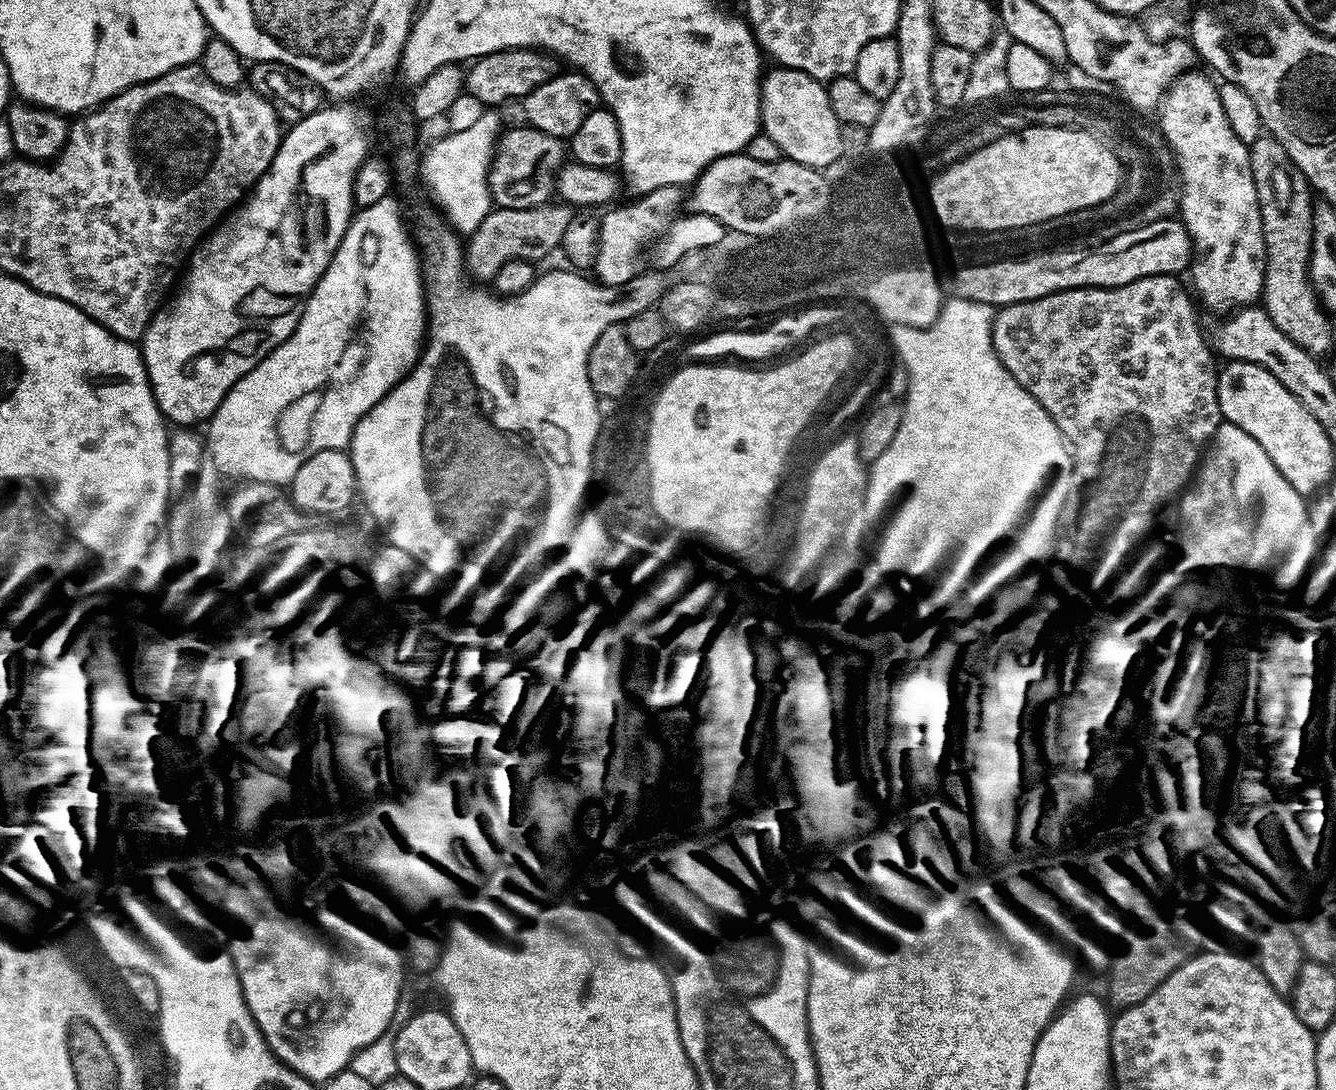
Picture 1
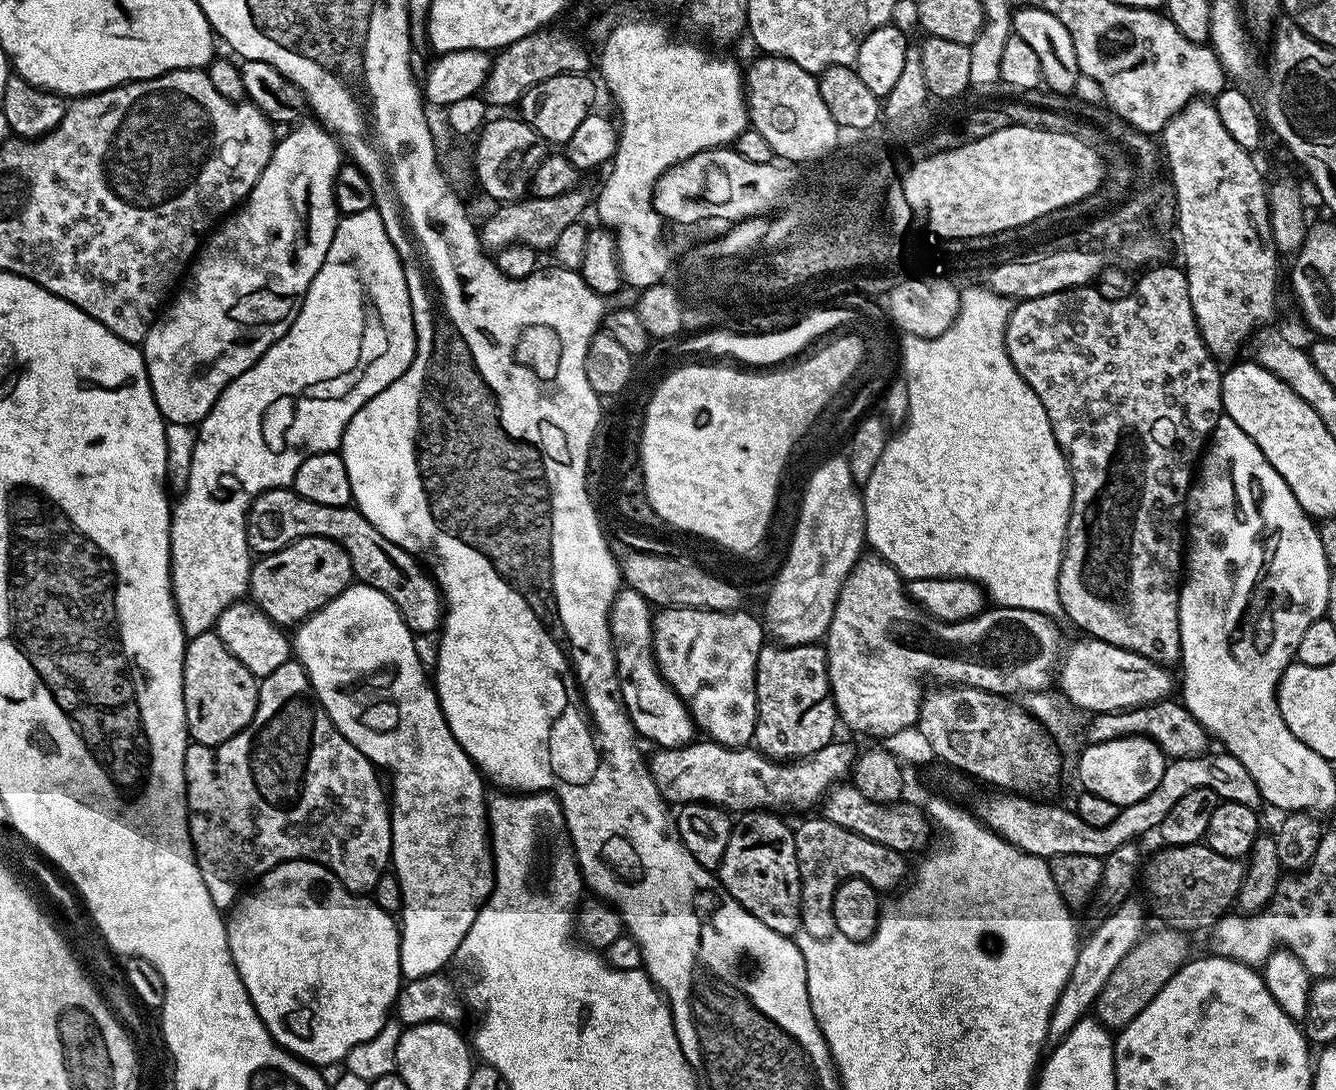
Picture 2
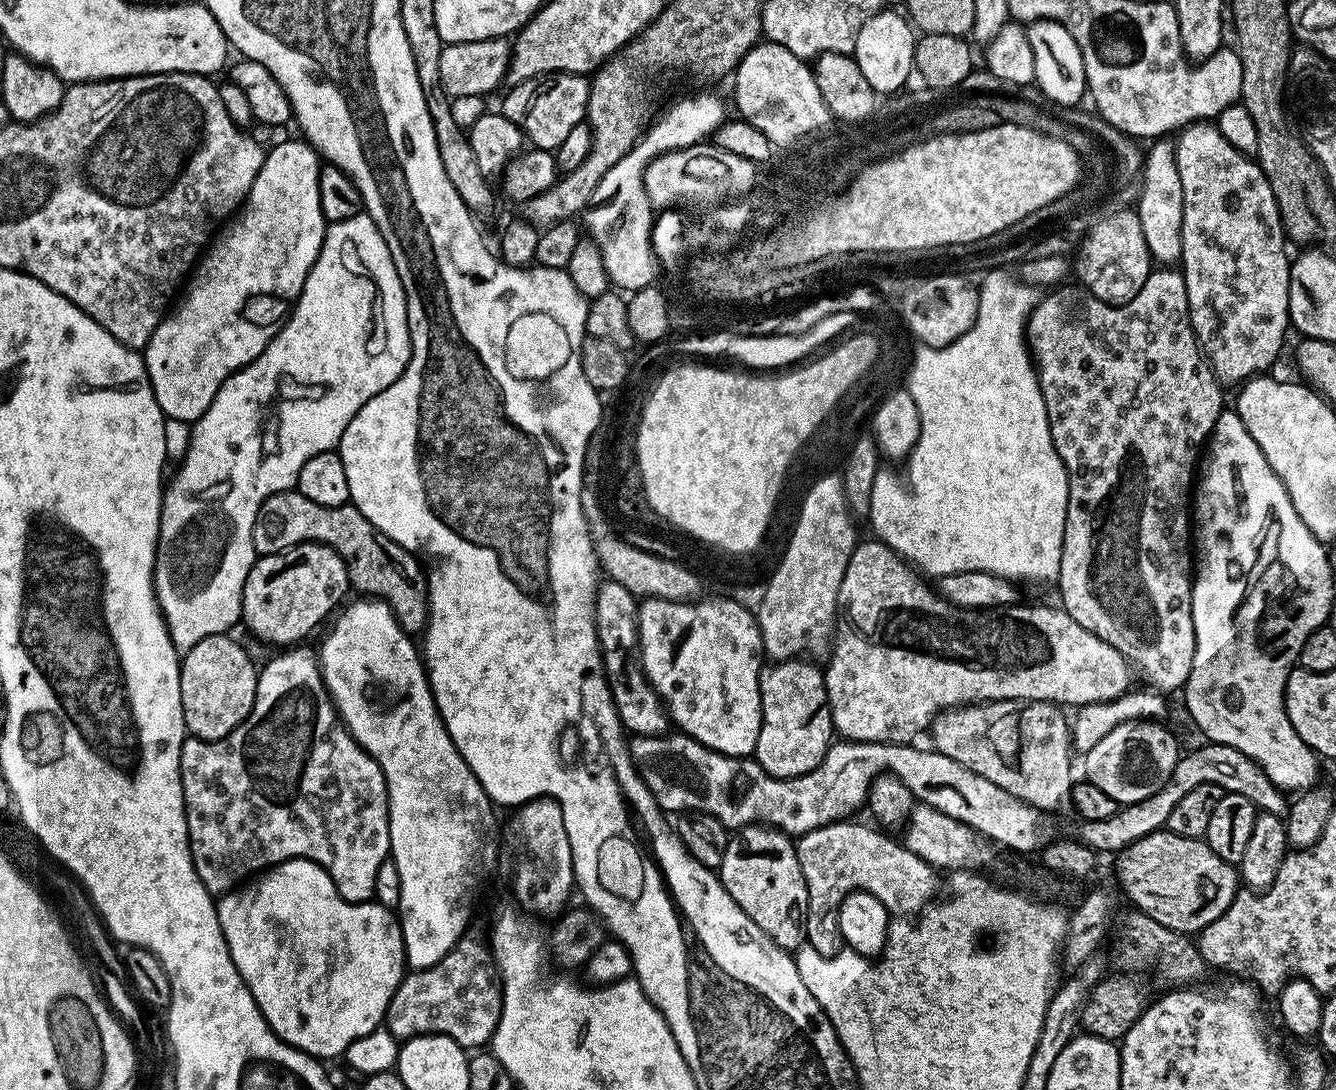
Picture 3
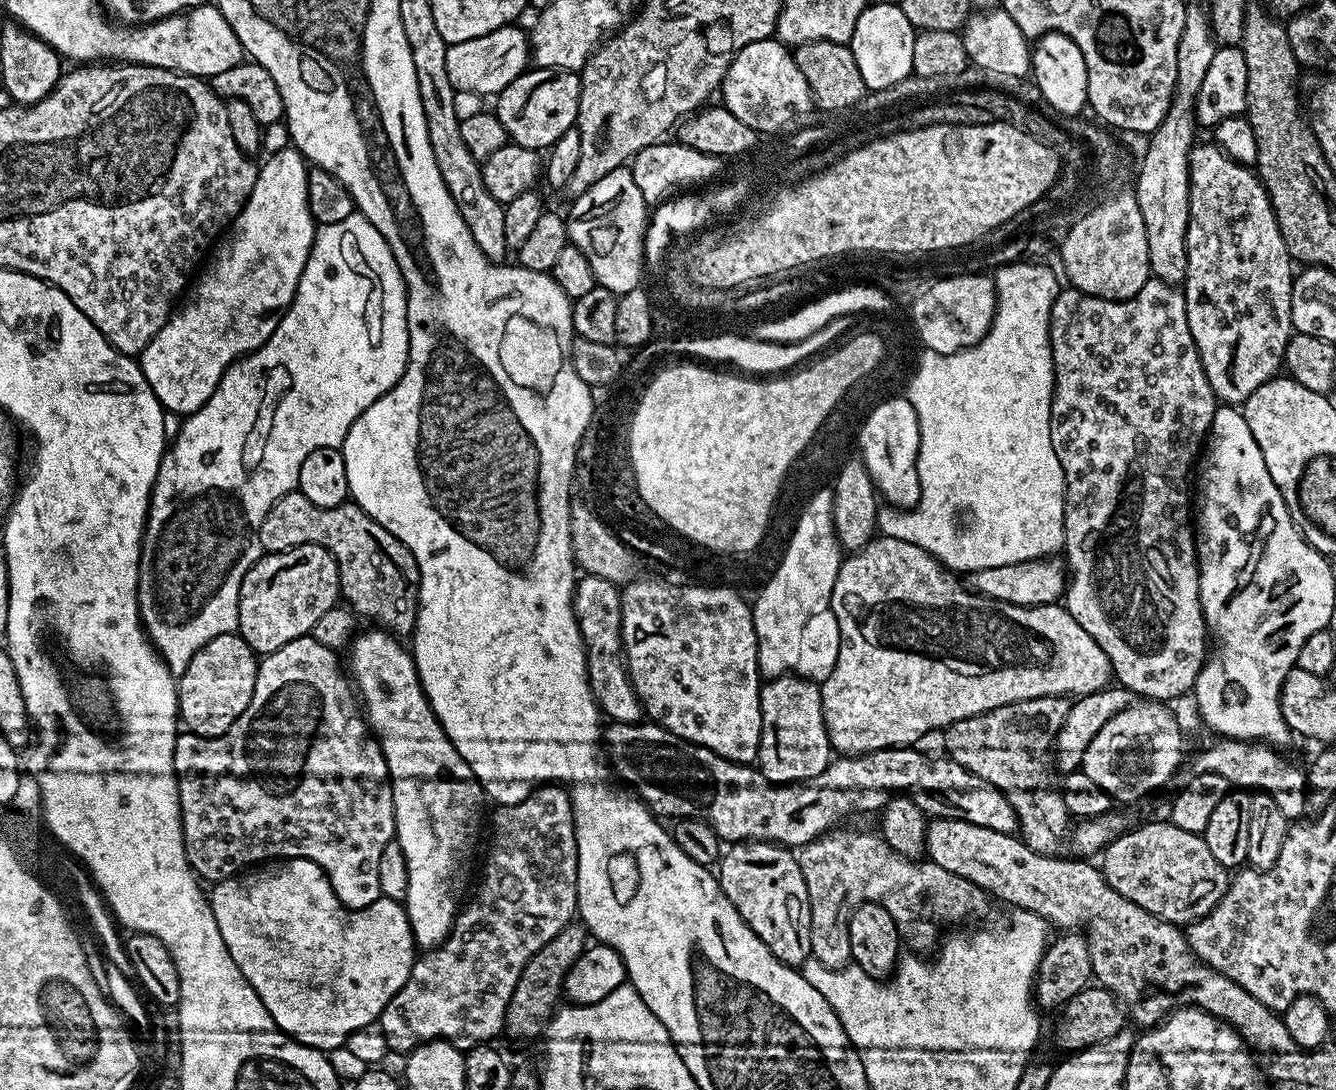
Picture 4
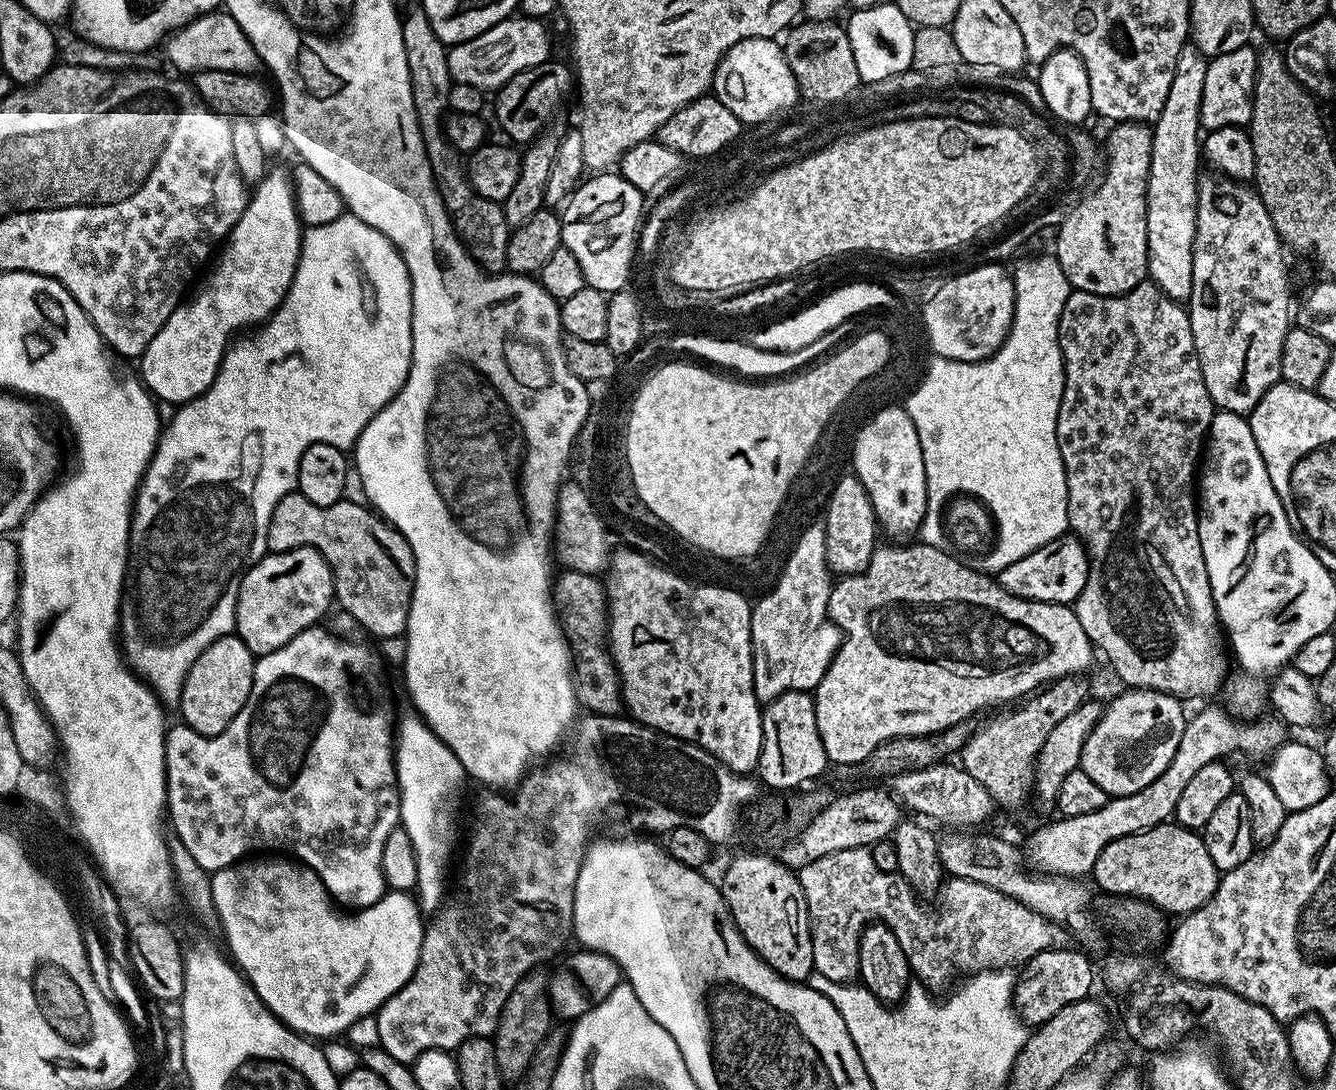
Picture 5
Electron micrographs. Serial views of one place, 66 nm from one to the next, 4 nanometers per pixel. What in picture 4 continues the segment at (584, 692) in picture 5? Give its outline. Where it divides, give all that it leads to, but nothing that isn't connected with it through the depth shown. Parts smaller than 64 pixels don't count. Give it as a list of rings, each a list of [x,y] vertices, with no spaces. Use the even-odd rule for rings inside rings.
[[[584,574],[576,581],[576,597],[572,599],[572,608],[576,611],[576,620],[580,624],[584,648],[588,651],[588,681],[596,705],[609,721],[639,724],[645,713],[632,679],[628,677],[628,662],[624,659],[624,639],[620,633],[620,594],[621,589],[606,582],[606,578]]]

